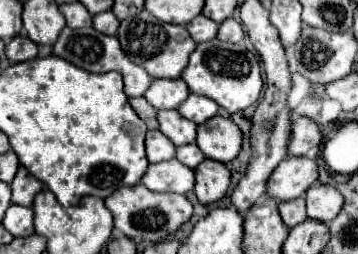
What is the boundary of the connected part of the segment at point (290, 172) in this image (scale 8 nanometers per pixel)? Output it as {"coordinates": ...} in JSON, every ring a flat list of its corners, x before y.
{"coordinates":[[287,156,269,176,267,196,277,202,289,202,303,196,315,180,317,180,315,160]]}

